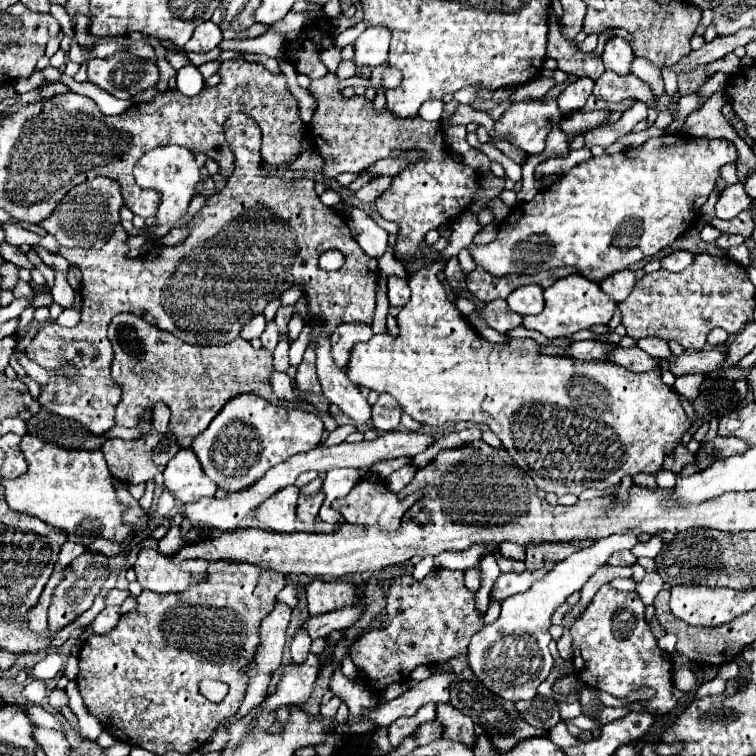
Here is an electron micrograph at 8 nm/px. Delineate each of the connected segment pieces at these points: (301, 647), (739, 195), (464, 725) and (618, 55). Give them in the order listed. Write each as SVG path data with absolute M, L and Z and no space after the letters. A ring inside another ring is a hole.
M299 627L291 639L291 659L293 663L301 665L305 663L307 655L309 655L309 647L311 647L311 639L307 635L307 631L303 627Z
M735 183L727 189L721 191L721 197L717 201L717 207L715 207L715 215L719 219L733 219L737 217L743 209L747 209L751 205L751 197L745 193L743 185L741 183Z
M449 703L437 705L437 719L445 725L445 729L451 729L451 739L465 743L467 747L475 747L475 731L473 721L465 717L461 711L457 711Z
M621 37L609 39L603 51L603 63L609 71L615 71L617 75L629 75L631 73L631 63L633 63L633 51L629 43Z

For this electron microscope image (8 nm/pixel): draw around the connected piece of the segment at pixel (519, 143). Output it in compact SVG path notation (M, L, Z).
M557 101L513 103L509 111L495 123L495 131L511 135L509 141L527 155L541 155L549 131L561 121Z

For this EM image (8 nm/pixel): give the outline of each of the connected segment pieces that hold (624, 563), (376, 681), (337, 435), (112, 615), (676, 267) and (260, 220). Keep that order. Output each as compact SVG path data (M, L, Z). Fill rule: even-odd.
M619 551L615 553L611 559L609 559L611 565L621 565L621 567L629 567L629 565L635 565L637 563L637 557L631 553L631 551Z
M435 569L421 581L413 579L411 575L397 577L387 591L387 605L389 605L389 615L385 627L379 631L365 633L351 647L351 659L357 665L357 669L367 675L369 687L373 691L383 689L389 683L405 683L411 671L419 665L433 665L467 653L471 637L483 627L483 617L479 617L475 611L475 595L465 587L463 571Z
M343 425L343 427L337 427L325 441L323 441L323 445L339 445L339 443L343 443L345 441L345 437L349 435L349 433L353 433L355 431L355 427L353 425Z
M105 607L93 621L91 621L91 625L87 627L89 631L89 635L103 635L103 633L109 633L111 631L111 627L115 625L119 621L119 607Z
M675 251L671 255L667 255L665 259L661 259L661 267L669 269L669 271L683 271L685 267L689 267L693 263L693 253L687 251Z
M233 113L233 115L229 115L227 121L225 121L225 139L227 139L227 143L229 143L229 149L231 149L233 155L235 155L235 171L233 171L229 183L225 185L225 189L223 189L221 193L215 193L215 195L207 197L205 205L197 211L193 223L189 225L189 235L187 235L187 239L185 239L183 243L179 243L177 247L153 247L153 249L141 253L137 259L129 259L129 257L127 257L129 247L127 247L125 231L123 231L121 225L115 227L113 237L111 237L101 249L97 249L97 251L95 251L95 249L67 249L67 247L57 247L57 253L59 253L59 255L63 255L71 265L77 265L77 267L81 269L83 317L81 317L79 325L75 325L73 329L65 329L65 327L59 327L59 325L41 325L39 331L37 331L37 335L31 339L29 347L25 349L25 355L27 355L31 361L39 363L43 369L47 369L47 373L49 373L49 381L47 381L45 387L41 387L41 395L39 395L41 407L45 407L45 409L49 409L49 411L53 411L53 413L57 413L57 415L61 415L61 417L65 417L65 419L73 419L73 421L83 423L83 425L85 425L91 433L95 433L95 435L103 435L103 433L107 433L107 431L115 425L115 407L117 407L117 403L119 403L119 385L111 379L113 349L107 336L107 325L109 325L109 321L113 319L113 315L119 315L119 313L139 315L139 317L143 317L147 323L155 325L157 329L163 329L163 331L173 333L177 339L181 339L183 343L189 343L189 345L225 345L225 343L233 341L233 339L239 335L241 325L245 325L245 323L247 323L249 319L253 319L255 315L263 313L263 309L265 309L265 305L267 305L269 301L279 299L281 293L287 291L291 285L299 285L299 287L303 289L305 297L307 297L311 321L313 321L313 323L323 323L325 329L327 329L327 333L333 333L335 327L341 325L341 323L367 323L367 325L371 325L373 313L375 313L375 289L377 289L377 281L379 281L379 277L377 277L377 271L379 271L379 269L377 269L377 259L365 255L365 251L359 247L359 243L351 237L351 231L349 231L345 219L343 219L337 211L333 211L331 207L325 207L325 205L319 201L319 197L317 197L317 193L315 193L315 189L313 189L315 181L311 181L311 179L283 181L283 179L277 179L277 177L263 177L263 175L259 174L262 135L261 129L257 127L257 121L255 121L255 119L245 117L245 113ZM327 249L337 249L337 251L341 251L343 257L345 257L343 267L337 269L337 271L333 271L333 273L327 273L327 271L323 271L323 269L319 269L318 267L318 259L321 253L327 251ZM59 367L61 367L61 371L65 371L69 377L75 377L77 371L79 371L79 375L77 375L75 379L67 379L65 373L57 371Z

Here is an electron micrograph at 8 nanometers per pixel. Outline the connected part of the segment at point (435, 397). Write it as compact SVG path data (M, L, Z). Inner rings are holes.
M469 209L463 211L455 221L453 221L453 233L449 237L449 245L439 251L437 259L429 265L425 265L423 269L419 269L417 273L413 273L409 277L409 287L411 287L411 301L401 309L399 317L397 317L397 325L399 325L399 337L391 337L389 333L385 335L373 335L367 343L357 343L355 349L351 351L351 361L349 361L349 371L347 371L347 377L357 383L359 387L367 387L371 391L377 391L377 393L389 393L397 399L397 403L401 405L401 409L411 415L415 421L423 423L423 425L445 425L445 423L461 423L461 421L469 421L469 423L477 423L477 425L487 425L503 443L503 447L509 451L509 455L513 457L513 461L531 475L531 479L535 481L535 485L539 489L543 489L545 493L555 493L557 497L561 495L581 495L585 489L607 489L611 485L617 485L625 475L637 475L637 473L649 473L649 475L657 475L661 465L663 465L663 459L665 459L665 453L669 455L679 443L681 443L681 437L683 433L691 427L689 425L689 419L683 411L683 405L677 397L677 393L673 389L669 389L663 381L661 381L661 371L655 369L655 371L647 371L647 373L633 373L633 371L627 371L615 363L607 363L607 361L577 361L577 359L569 359L569 357L547 357L547 355L541 355L539 353L539 345L533 341L533 339L511 339L509 343L505 345L493 345L489 341L485 341L483 337L479 337L471 327L469 323L461 317L461 313L457 311L457 307L447 299L447 291L445 287L439 283L437 279L437 273L445 267L447 259L449 257L457 257L457 253L465 247L471 245L475 233L481 231L481 225L479 225L479 219L475 213L471 213ZM553 409L567 409L569 413L569 423L567 425L561 425L561 411L553 411Z

